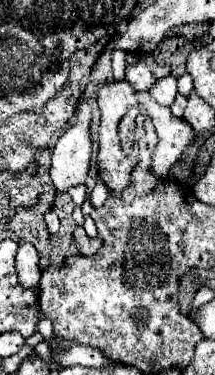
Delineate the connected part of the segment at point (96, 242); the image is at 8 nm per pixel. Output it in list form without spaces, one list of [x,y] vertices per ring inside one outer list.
[[[76,227],[76,231],[74,231],[74,241],[76,241],[76,245],[78,245],[78,249],[80,249],[82,253],[96,253],[96,251],[102,247],[102,239],[100,239],[100,237],[90,239],[90,237],[84,233],[82,227]]]

